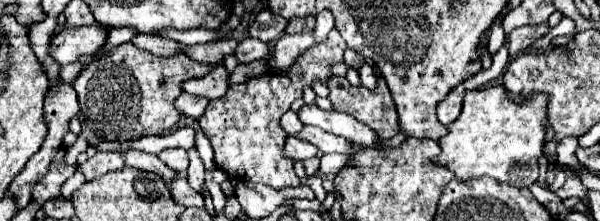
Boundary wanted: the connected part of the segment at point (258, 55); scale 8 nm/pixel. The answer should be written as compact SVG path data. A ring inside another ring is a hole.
M245 38L243 42L239 42L239 46L235 48L235 58L239 62L255 62L255 60L261 60L269 54L269 46L261 40L255 40L255 38Z

